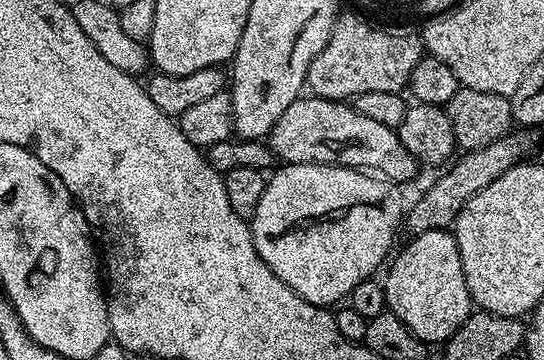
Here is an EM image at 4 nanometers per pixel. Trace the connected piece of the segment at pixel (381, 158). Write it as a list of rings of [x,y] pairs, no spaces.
[[[312,95],[298,97],[295,103],[291,103],[291,107],[287,107],[287,111],[283,111],[283,115],[279,115],[275,127],[271,127],[267,144],[270,151],[278,157],[278,162],[287,165],[346,165],[349,169],[372,171],[394,183],[411,180],[419,170],[419,163],[411,155],[411,151],[403,147],[396,129],[383,127],[383,123],[378,123],[368,115],[359,115],[352,104],[328,101]]]

